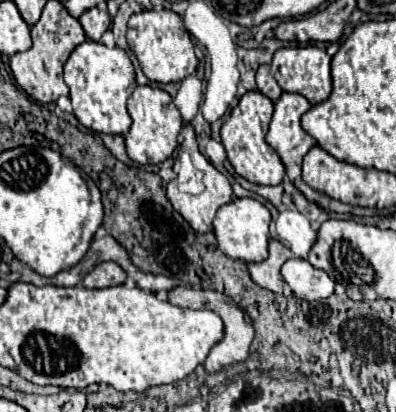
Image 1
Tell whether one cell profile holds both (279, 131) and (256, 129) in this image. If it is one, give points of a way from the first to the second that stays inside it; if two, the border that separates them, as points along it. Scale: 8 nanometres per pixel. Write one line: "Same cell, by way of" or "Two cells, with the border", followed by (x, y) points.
Two cells, with the border (274, 103), (273, 116), (270, 120), (268, 133), (266, 134), (266, 142), (280, 156), (280, 160), (282, 160), (282, 164), (285, 166), (286, 180)

